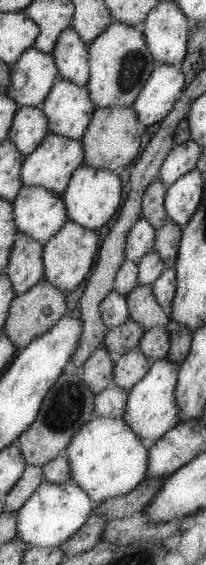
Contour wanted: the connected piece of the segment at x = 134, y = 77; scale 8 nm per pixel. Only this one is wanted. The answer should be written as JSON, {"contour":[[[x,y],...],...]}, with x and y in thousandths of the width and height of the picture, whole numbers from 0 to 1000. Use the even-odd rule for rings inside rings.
{"contour":[[[602,39],[553,41],[481,62],[432,83],[442,173],[476,189],[646,189],[675,166],[714,149],[733,131],[772,117],[767,106],[728,90],[714,69],[684,48],[650,48]]]}

